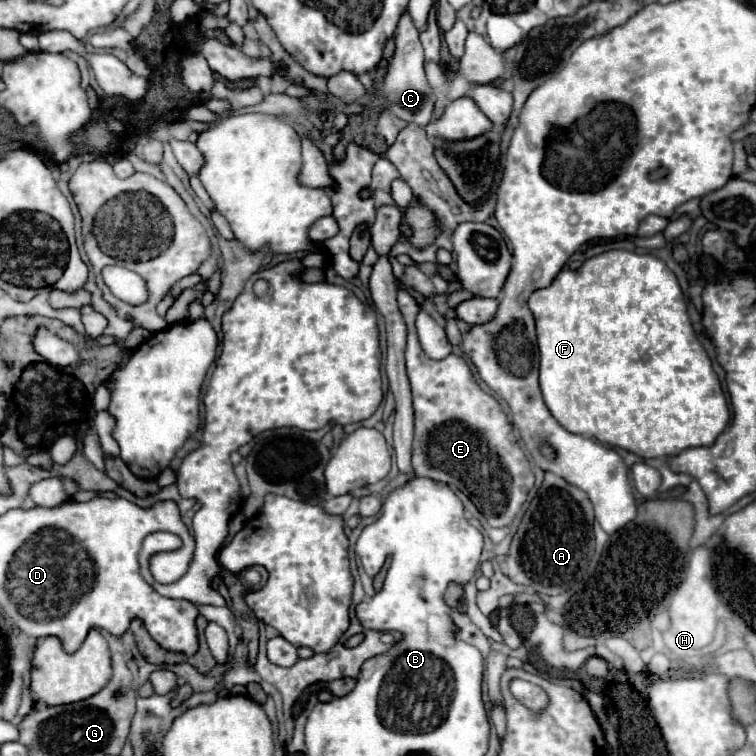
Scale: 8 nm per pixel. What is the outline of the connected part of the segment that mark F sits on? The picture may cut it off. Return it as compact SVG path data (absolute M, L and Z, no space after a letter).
M608 250L604 254L588 258L578 270L564 268L550 286L534 290L530 294L528 304L536 318L536 334L538 334L538 350L540 350L540 390L544 394L544 402L550 408L552 416L568 432L596 438L602 444L614 444L642 458L670 458L692 446L712 446L716 438L722 434L722 430L728 426L730 412L728 412L728 404L720 380L712 370L712 362L706 350L696 340L676 274L662 260L654 258L652 254L636 254L630 250Z

